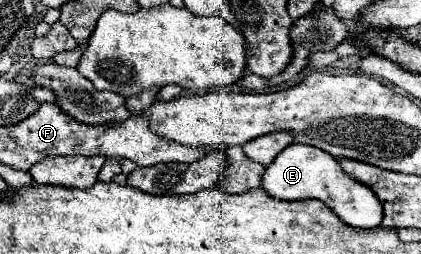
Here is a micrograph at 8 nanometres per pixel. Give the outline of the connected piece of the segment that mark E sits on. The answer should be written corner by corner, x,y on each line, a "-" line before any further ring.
291,144
269,164
263,176
263,190
277,200
307,200
317,198
325,202
345,224
355,228
375,228
383,220
383,206
373,190
351,176
347,176
341,164
327,152
307,146

